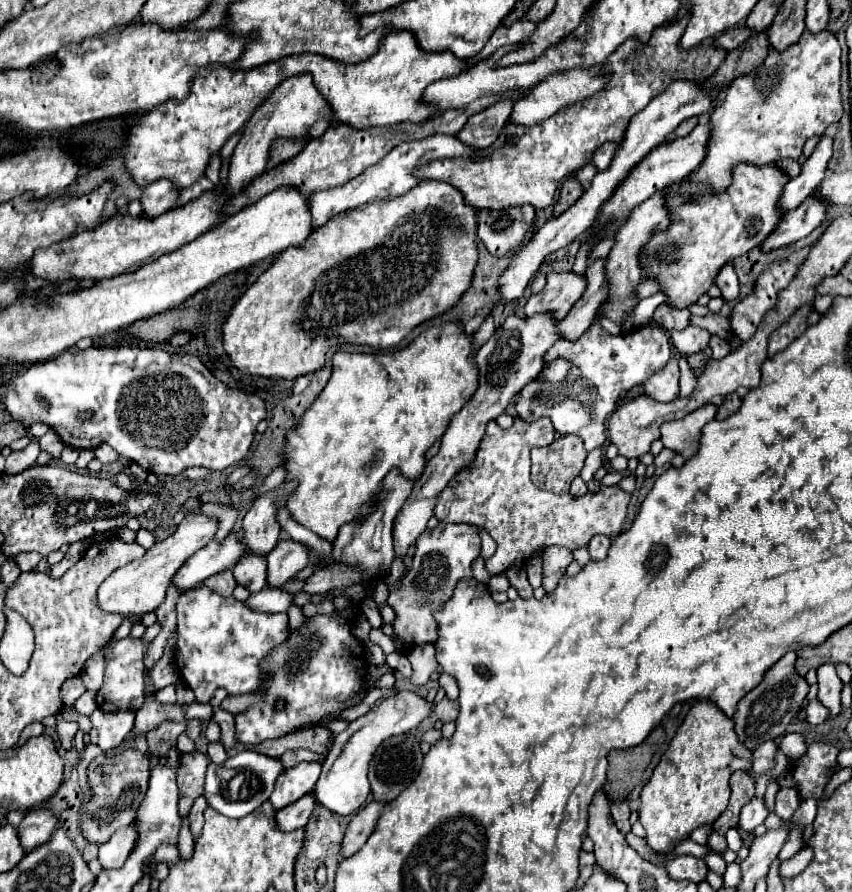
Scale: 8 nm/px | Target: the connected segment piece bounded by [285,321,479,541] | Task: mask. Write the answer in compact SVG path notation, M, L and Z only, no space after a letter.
M461 321L443 323L439 327L427 327L405 349L399 349L399 351L393 351L393 353L347 353L347 351L337 351L333 355L333 373L331 373L329 383L325 385L325 389L321 391L321 395L315 399L315 403L311 405L311 409L305 413L305 417L301 417L297 429L293 429L287 435L287 449L285 449L285 455L287 455L285 467L289 469L287 481L289 479L297 479L299 481L295 493L287 499L287 509L291 511L291 517L297 523L301 523L303 527L307 527L313 533L317 533L319 537L323 537L327 541L333 541L337 537L337 531L339 531L339 527L343 523L349 523L355 517L365 515L365 513L371 511L369 505L371 505L375 493L379 491L381 479L387 475L387 471L391 467L399 467L399 471L405 473L405 477L409 477L409 479L419 477L423 473L423 467L425 467L425 461L423 461L425 451L445 433L451 417L455 413L459 413L461 407L465 405L465 401L469 401L471 395L477 391L477 385L479 385L479 367L475 365L475 355L477 355L477 351L473 347L473 335L467 335L463 331L463 323Z

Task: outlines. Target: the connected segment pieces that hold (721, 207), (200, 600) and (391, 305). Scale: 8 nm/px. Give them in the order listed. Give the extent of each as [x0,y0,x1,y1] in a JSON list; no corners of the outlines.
[[639,163,789,307],[175,585,289,703],[223,179,479,379]]

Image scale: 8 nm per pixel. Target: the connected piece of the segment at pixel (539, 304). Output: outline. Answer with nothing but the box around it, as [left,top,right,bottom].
[525,273,587,317]

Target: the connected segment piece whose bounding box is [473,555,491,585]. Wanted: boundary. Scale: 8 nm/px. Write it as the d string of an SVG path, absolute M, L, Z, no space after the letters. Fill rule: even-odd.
M481 555L473 561L473 577L475 577L479 583L483 583L483 585L487 585L487 581L489 581L489 577L491 577L491 575L485 571L483 557L481 557Z

